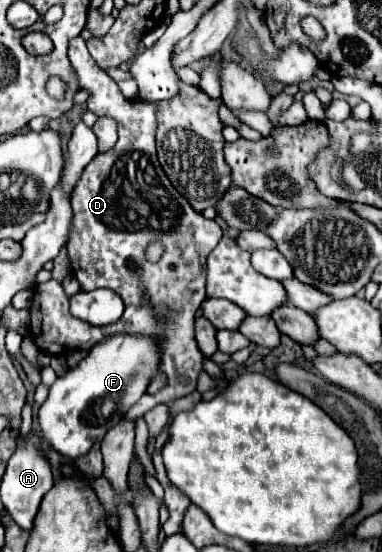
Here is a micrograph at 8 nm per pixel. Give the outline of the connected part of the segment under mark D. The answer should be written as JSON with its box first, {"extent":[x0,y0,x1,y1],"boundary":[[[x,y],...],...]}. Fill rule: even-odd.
{"extent":[32,37,222,419],"boundary":[[[82,37],[70,41],[68,59],[78,73],[80,87],[90,91],[88,111],[108,115],[118,123],[116,145],[88,163],[72,193],[74,217],[66,243],[68,257],[82,289],[112,289],[122,297],[126,309],[120,321],[102,327],[80,319],[44,319],[44,311],[36,309],[40,311],[42,325],[32,325],[32,339],[40,351],[62,355],[74,349],[90,349],[118,331],[158,337],[162,349],[160,367],[168,375],[168,385],[152,397],[144,395],[126,415],[134,419],[142,417],[154,405],[190,395],[196,389],[204,355],[194,339],[194,319],[206,297],[206,257],[218,245],[222,229],[216,221],[208,221],[202,213],[196,213],[162,173],[156,157],[156,105],[124,101],[118,85],[96,65]],[[158,233],[164,233],[166,253],[162,261],[150,263],[144,259],[144,249],[150,241],[158,239]]]}

